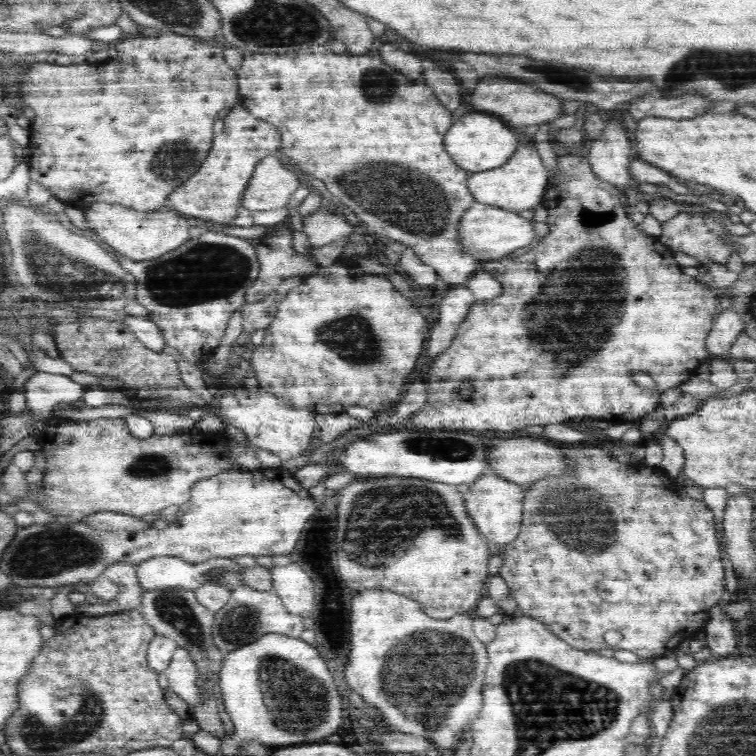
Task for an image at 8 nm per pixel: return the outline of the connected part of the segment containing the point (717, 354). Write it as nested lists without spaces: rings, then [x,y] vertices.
[[[734,307],[720,310],[713,322],[712,331],[706,339],[706,350],[713,358],[727,358],[732,343],[744,333],[742,317],[734,312]]]

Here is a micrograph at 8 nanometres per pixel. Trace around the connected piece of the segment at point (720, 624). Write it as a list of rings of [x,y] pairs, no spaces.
[[[725,587],[724,596],[718,605],[709,611],[710,620],[705,628],[707,646],[713,654],[734,656],[737,653],[737,640],[730,617],[725,613],[725,607],[733,601],[732,594]]]

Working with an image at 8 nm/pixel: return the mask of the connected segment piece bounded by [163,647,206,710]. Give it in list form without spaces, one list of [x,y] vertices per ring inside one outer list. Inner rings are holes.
[[[178,647],[174,650],[172,660],[163,673],[168,679],[169,688],[186,701],[190,710],[206,700],[196,683],[199,680],[196,663],[184,648]]]

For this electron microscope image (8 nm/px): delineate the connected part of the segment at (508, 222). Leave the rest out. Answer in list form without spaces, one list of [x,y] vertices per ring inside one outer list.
[[[476,200],[462,214],[462,220],[458,224],[458,245],[462,245],[462,249],[466,249],[466,253],[476,257],[479,262],[508,257],[514,250],[530,245],[530,242],[534,242],[534,238],[536,232],[531,220],[524,219],[517,212]]]

